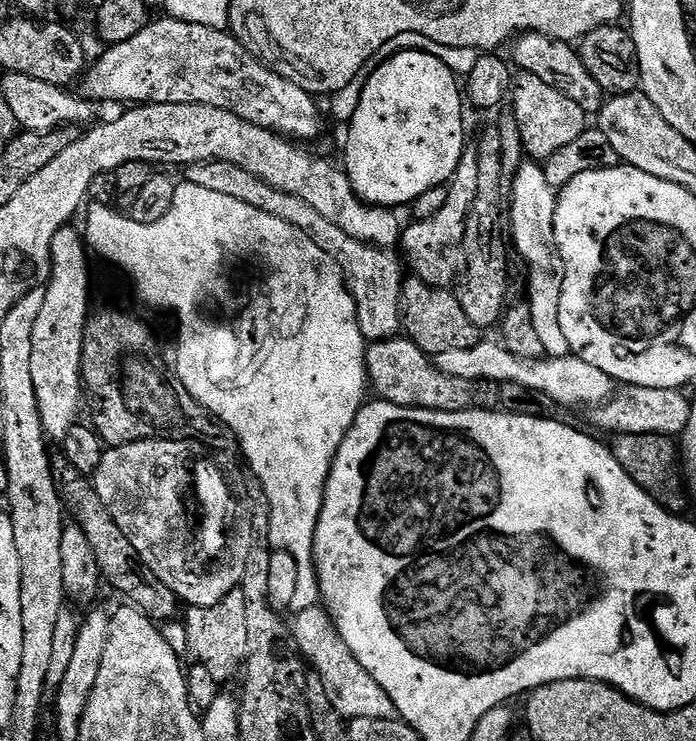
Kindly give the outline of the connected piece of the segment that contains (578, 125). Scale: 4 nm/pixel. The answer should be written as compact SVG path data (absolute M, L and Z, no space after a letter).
M520 74L515 77L510 88L510 108L515 112L518 126L521 128L522 142L525 153L533 161L543 162L550 158L550 154L558 154L562 146L574 142L578 134L582 134L589 127L589 113L578 102L566 98L554 86L546 86L542 78L534 78L527 74Z

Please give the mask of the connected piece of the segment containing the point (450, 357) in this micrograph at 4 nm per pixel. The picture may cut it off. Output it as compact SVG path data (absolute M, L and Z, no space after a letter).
M477 341L469 348L450 350L433 356L433 363L444 374L467 380L494 380L510 382L550 396L561 407L595 406L604 403L616 391L616 382L603 374L602 370L571 354L567 356L545 356L542 359L522 359L510 354L497 341Z

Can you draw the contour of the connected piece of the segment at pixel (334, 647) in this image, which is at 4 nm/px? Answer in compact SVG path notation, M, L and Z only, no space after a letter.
M317 606L295 613L290 627L301 657L307 663L308 660L312 663L311 671L322 678L326 694L341 716L349 721L362 718L397 719L398 713L394 702L386 694L386 690L382 690L382 686L378 686L378 682L374 682L374 678L361 666L358 658L354 658L354 654L346 646L346 642L342 642L331 616L323 607Z

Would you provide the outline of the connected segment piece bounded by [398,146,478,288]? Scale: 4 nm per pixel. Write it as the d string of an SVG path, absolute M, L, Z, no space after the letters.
M472 146L465 147L462 158L454 170L446 187L446 203L439 208L434 218L417 220L409 223L401 231L399 251L404 251L403 263L415 279L426 282L435 288L442 288L453 283L456 277L456 260L459 244L469 233L465 229L465 219L470 214L478 189L478 154Z

